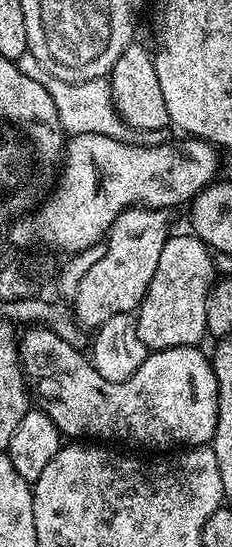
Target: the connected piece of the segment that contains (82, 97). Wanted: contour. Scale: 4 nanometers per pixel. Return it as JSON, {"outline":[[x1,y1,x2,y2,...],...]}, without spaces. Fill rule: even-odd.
{"outline":[[25,52,16,61,18,68,25,76,32,78,32,82,40,82,44,90,52,98,52,106,56,106,56,114,60,114,60,126,63,133,70,136,80,134,104,134,108,138,126,140,128,129,114,105,114,99,110,93,110,85,105,79,85,80,84,82,68,82,64,78,56,78,56,74,48,74,41,62,30,52]]}

